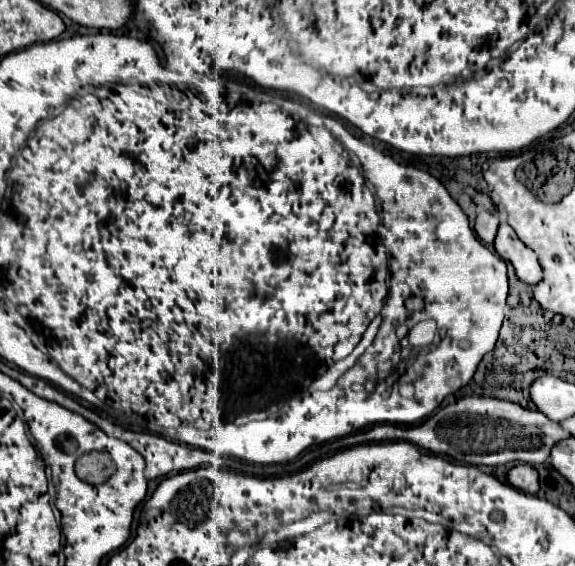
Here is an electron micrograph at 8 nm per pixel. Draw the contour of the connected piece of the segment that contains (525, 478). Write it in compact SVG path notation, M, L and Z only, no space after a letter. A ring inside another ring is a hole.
M520 463L520 465L512 467L512 469L508 471L506 479L508 479L508 483L510 483L512 487L516 487L516 489L520 489L520 491L524 491L524 493L532 493L532 495L534 495L534 493L538 493L538 489L540 489L540 485L538 485L538 471L536 471L532 465Z

